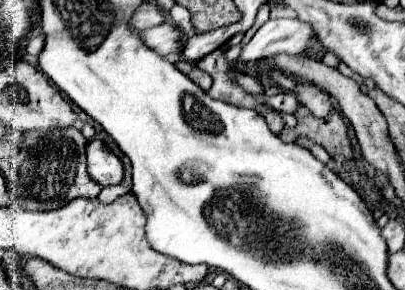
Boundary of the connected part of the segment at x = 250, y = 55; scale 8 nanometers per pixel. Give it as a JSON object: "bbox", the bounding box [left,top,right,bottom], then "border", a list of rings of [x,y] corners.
{"bbox":[239,18,313,62],"border":[[[279,18],[265,22],[257,34],[243,46],[239,62],[261,62],[265,58],[271,58],[275,54],[301,54],[311,38],[313,38],[311,26],[307,26],[301,20],[291,18]]]}

